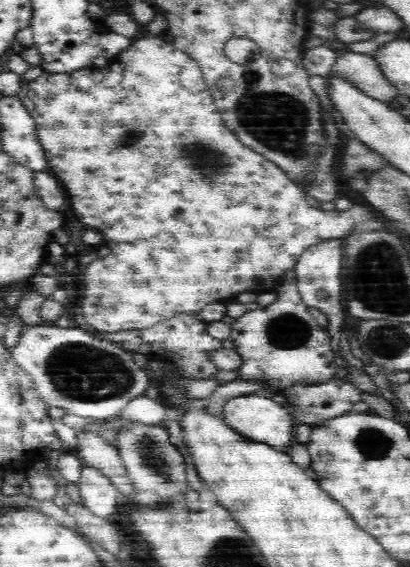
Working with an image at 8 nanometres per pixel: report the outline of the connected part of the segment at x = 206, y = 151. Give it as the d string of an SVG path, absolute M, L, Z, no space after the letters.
M149 34L131 42L129 48L117 56L112 57L107 65L109 68L91 65L68 73L53 73L43 71L34 80L25 81L17 93L18 99L25 105L33 117L38 140L44 158L48 163L48 172L59 181L63 194L66 194L65 214L79 218L77 226L83 226L99 231L103 234L111 252L103 260L93 261L85 272L85 298L83 298L84 316L96 332L113 332L137 328L149 328L161 320L171 318L179 311L199 312L213 302L225 302L234 299L239 294L249 292L263 294L277 291L281 278L287 270L292 270L299 260L299 256L315 244L330 239L348 236L357 226L365 222L377 220L377 212L365 206L353 205L347 211L325 212L309 206L306 202L306 192L297 183L289 180L289 176L282 168L277 168L273 162L265 160L245 144L237 140L237 135L231 132L224 121L223 114L215 104L199 65L182 50L177 50L172 43L163 40L163 36Z

